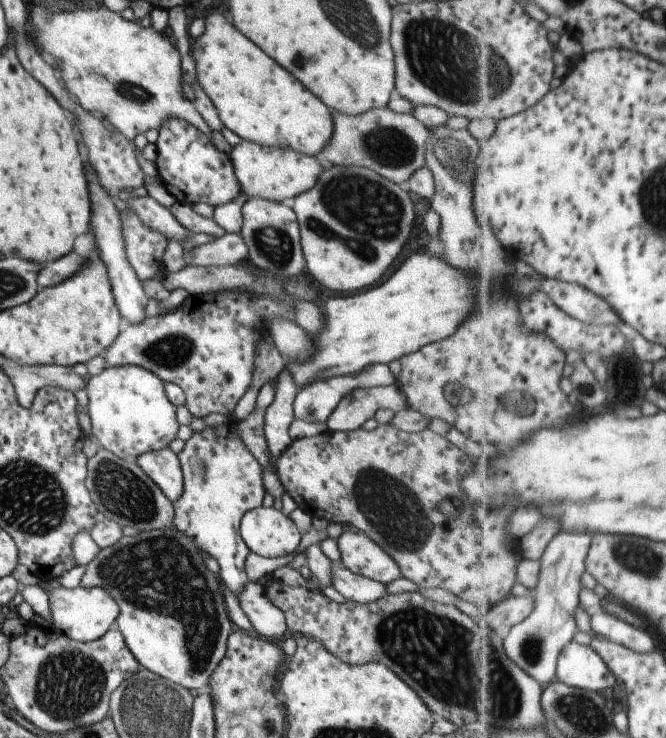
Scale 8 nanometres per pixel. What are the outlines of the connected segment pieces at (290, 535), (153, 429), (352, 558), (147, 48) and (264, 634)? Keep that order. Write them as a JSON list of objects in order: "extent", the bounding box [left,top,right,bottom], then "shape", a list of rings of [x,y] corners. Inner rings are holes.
[{"extent":[240,505,302,558],"shape":[[[262,505],[244,513],[240,532],[250,552],[264,558],[293,555],[302,535],[281,509]]]},{"extent":[85,365,180,459],"shape":[[[136,365],[109,367],[98,375],[92,375],[85,388],[88,394],[87,414],[92,423],[92,437],[97,439],[102,448],[121,459],[136,459],[146,452],[168,449],[177,438],[180,422],[176,416],[176,406],[168,400],[164,386],[166,383],[154,372]]]},{"extent":[336,532,401,585],"shape":[[[343,532],[336,542],[346,570],[386,585],[401,578],[398,564],[364,533]]]},{"extent":[30,1,214,141],"shape":[[[56,1],[36,4],[30,14],[30,22],[36,28],[31,35],[34,44],[39,52],[51,61],[58,78],[66,82],[68,94],[72,94],[86,112],[106,118],[106,121],[128,140],[132,141],[137,134],[146,134],[148,130],[160,130],[160,126],[168,118],[186,120],[208,138],[212,138],[214,130],[206,124],[195,104],[188,100],[182,91],[180,53],[176,44],[170,42],[170,33],[158,32],[151,25],[144,28],[139,20],[125,20],[120,12],[112,12],[104,5],[100,8],[64,10],[58,8]]]},{"extent":[237,580,289,640],"shape":[[[248,580],[237,597],[242,612],[259,638],[284,640],[289,635],[284,613],[268,600],[265,582]]]}]

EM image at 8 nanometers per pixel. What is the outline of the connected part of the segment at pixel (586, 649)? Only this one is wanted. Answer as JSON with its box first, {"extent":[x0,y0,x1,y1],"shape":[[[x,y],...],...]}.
{"extent":[558,640,619,695],"shape":[[[576,640],[564,646],[558,664],[558,680],[576,688],[607,695],[619,684],[607,660],[596,652],[593,645],[587,646]]]}

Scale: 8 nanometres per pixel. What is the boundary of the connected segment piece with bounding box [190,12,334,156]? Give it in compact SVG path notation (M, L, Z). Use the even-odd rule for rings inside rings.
M219 12L208 14L204 21L203 34L190 41L190 55L195 62L198 84L214 103L224 127L240 136L243 141L250 141L260 146L292 148L306 156L320 154L334 132L332 111L302 86L293 74L280 68L275 60L260 50L252 40L246 38L222 14Z

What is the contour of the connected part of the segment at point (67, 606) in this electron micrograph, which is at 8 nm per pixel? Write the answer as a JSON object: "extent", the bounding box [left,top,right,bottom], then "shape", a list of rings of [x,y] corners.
{"extent":[39,581,120,642],"shape":[[[40,581],[39,586],[48,594],[53,629],[66,634],[76,642],[93,641],[104,636],[111,631],[116,617],[120,614],[120,606],[104,588],[77,586],[72,589],[65,585],[60,588],[50,588],[50,581]]]}

